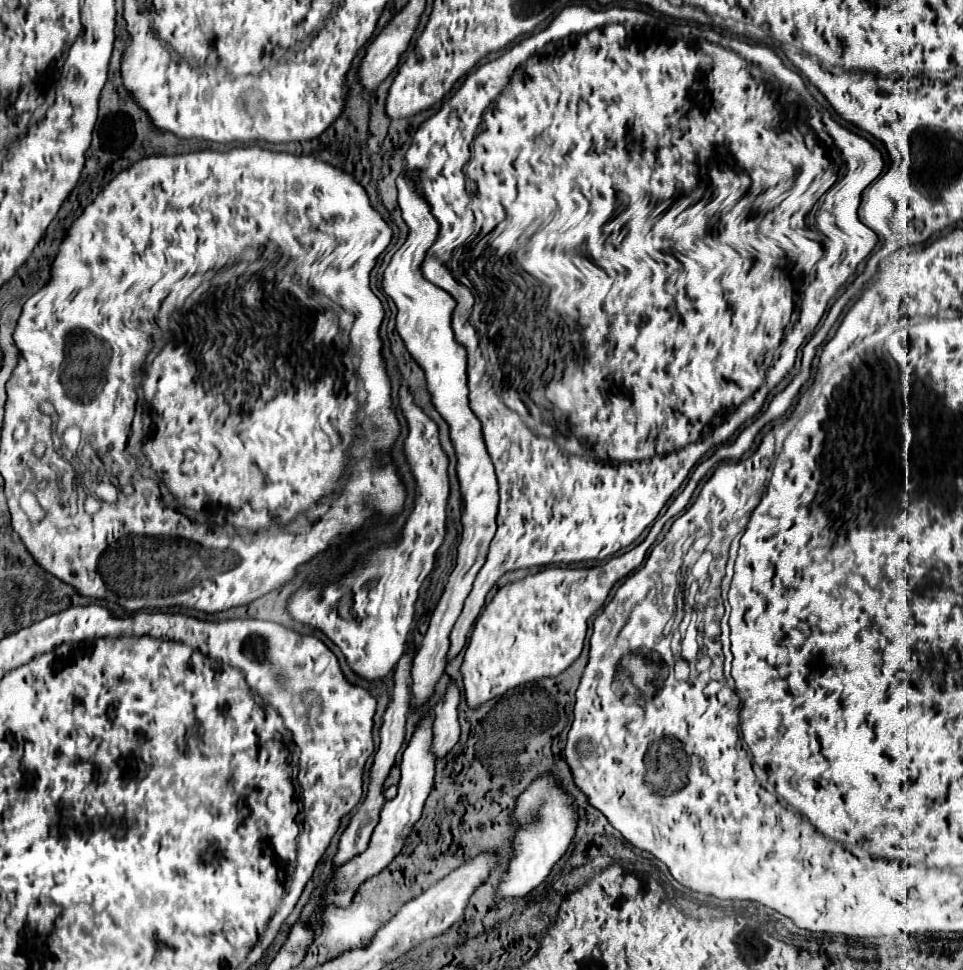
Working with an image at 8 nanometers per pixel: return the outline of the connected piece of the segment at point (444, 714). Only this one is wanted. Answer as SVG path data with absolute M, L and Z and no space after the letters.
M449 684L447 694L435 706L435 720L433 720L433 754L435 760L449 754L449 750L457 744L459 738L459 722L457 722L457 704L459 704L459 690L455 684Z

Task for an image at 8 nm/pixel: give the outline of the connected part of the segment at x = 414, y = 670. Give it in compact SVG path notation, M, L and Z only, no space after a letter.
M403 174L397 178L399 188L399 208L403 212L403 220L409 226L409 234L405 244L393 254L389 266L383 272L383 292L395 302L397 306L397 332L403 338L409 354L415 358L415 362L423 368L427 390L433 398L435 410L441 414L441 418L449 426L449 438L455 448L457 456L457 478L461 486L461 524L463 524L463 538L459 544L459 558L457 566L449 576L449 584L433 610L429 630L423 638L421 648L417 650L411 666L411 698L409 698L409 710L423 708L431 696L435 694L435 684L443 676L445 670L445 654L449 650L449 632L455 624L455 620L461 614L463 602L469 596L473 588L473 580L479 572L479 568L485 562L489 542L495 534L495 518L497 518L497 478L491 464L489 454L485 452L485 444L481 438L481 424L473 416L467 400L467 360L465 360L465 348L457 346L451 330L451 312L455 308L455 300L437 286L429 284L421 272L419 266L423 262L425 250L435 242L437 238L437 220L431 214L427 202L417 196L411 182L403 178Z

